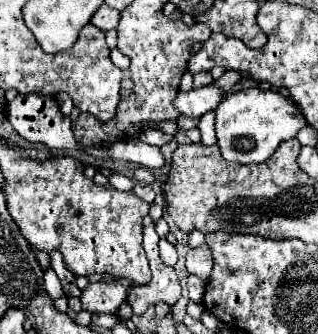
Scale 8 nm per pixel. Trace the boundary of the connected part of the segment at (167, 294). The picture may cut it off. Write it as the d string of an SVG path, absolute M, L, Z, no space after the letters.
M145 226L143 246L145 246L145 252L147 252L147 258L149 258L149 264L151 264L153 278L145 286L135 286L127 296L127 302L131 304L131 308L137 316L145 314L145 310L151 304L165 302L165 300L179 300L179 296L181 296L179 278L177 278L177 274L171 266L161 262L157 242L159 242L159 236L157 236L155 228Z

